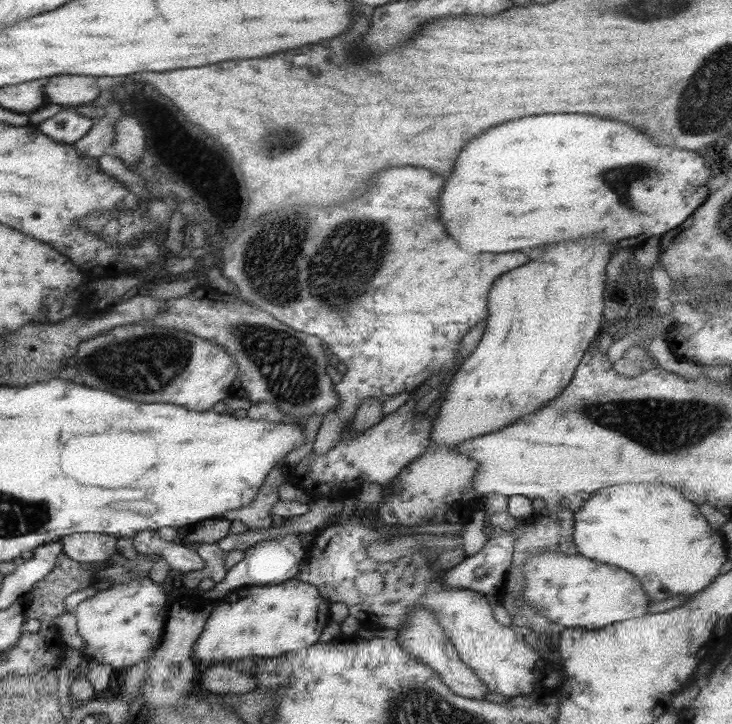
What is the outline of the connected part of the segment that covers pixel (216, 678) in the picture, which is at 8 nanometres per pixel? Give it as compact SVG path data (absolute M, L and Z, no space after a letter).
M217 666L217 668L203 672L201 682L209 692L217 692L222 696L225 694L245 694L245 692L251 692L256 688L256 680L252 679L252 676L247 672L243 674L243 672L237 672L231 668L223 668L223 666Z

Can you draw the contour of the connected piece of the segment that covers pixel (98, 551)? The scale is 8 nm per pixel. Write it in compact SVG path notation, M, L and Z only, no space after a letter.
M73 533L58 540L62 554L78 563L103 563L116 553L116 538L106 534Z

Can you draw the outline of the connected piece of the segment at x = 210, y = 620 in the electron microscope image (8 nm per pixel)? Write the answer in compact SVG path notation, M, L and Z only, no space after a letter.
M296 578L283 581L281 584L242 587L230 591L222 602L215 605L207 618L203 630L196 636L192 644L192 658L195 660L209 660L209 662L223 662L223 660L235 660L235 658L263 658L269 660L283 653L288 653L303 646L309 646L317 642L321 630L329 621L329 607L319 591L310 584L299 581Z

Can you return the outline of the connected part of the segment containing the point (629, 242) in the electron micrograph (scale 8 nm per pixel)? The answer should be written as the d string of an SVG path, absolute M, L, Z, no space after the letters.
M551 114L551 116L525 116L521 120L511 120L511 122L505 122L505 124L499 124L499 126L493 126L489 128L487 132L483 132L483 136L477 136L475 140L471 140L459 154L459 158L455 160L455 170L451 174L451 178L445 182L445 188L441 192L441 198L439 198L439 206L441 206L441 222L447 230L447 234L459 244L461 250L465 252L491 252L491 254L501 254L501 252L515 252L515 250L523 250L523 248L537 248L537 246L545 246L545 244L557 244L559 240L575 240L575 238L603 238L605 242L611 244L613 250L619 248L631 249L636 248L642 242L645 242L647 238L651 236L660 236L664 232L677 228L689 215L693 214L693 211L706 200L706 196L710 193L709 185L709 167L705 165L703 158L699 154L676 146L663 146L649 140L649 136L645 130L635 128L633 125L625 124L623 121L608 119L602 116L589 116L589 114Z

